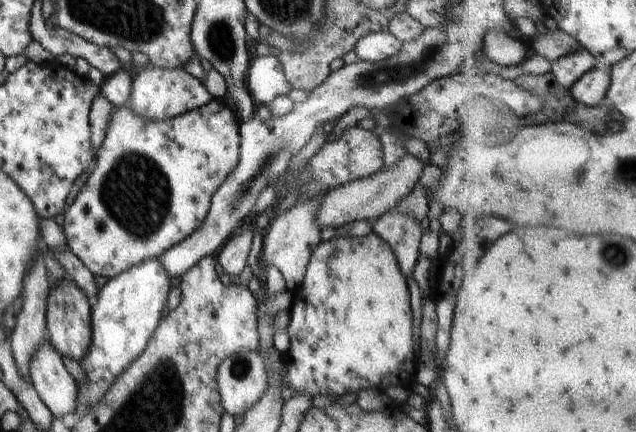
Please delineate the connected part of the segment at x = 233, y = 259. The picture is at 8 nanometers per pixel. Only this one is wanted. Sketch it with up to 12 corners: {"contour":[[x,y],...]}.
{"contour":[[245,226],[225,242],[217,263],[230,277],[247,266],[253,234]]}

